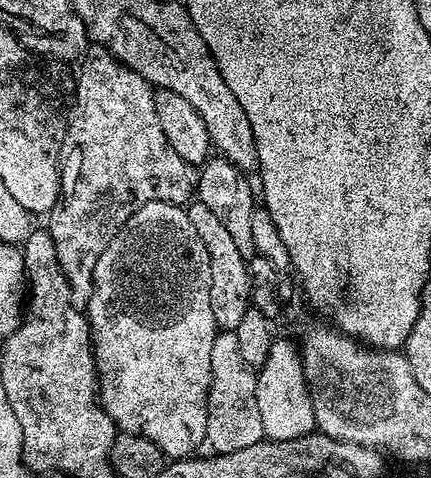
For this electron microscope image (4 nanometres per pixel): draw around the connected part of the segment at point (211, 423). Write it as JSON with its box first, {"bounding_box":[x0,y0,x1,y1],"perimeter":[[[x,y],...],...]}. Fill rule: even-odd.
{"bounding_box":[206,331,265,453],"perimeter":[[[217,331],[214,346],[210,346],[210,390],[208,391],[208,417],[206,418],[206,444],[213,453],[246,450],[248,446],[259,444],[265,439],[264,417],[258,406],[260,389],[258,376],[252,367],[242,358],[238,338],[235,332]]]}

